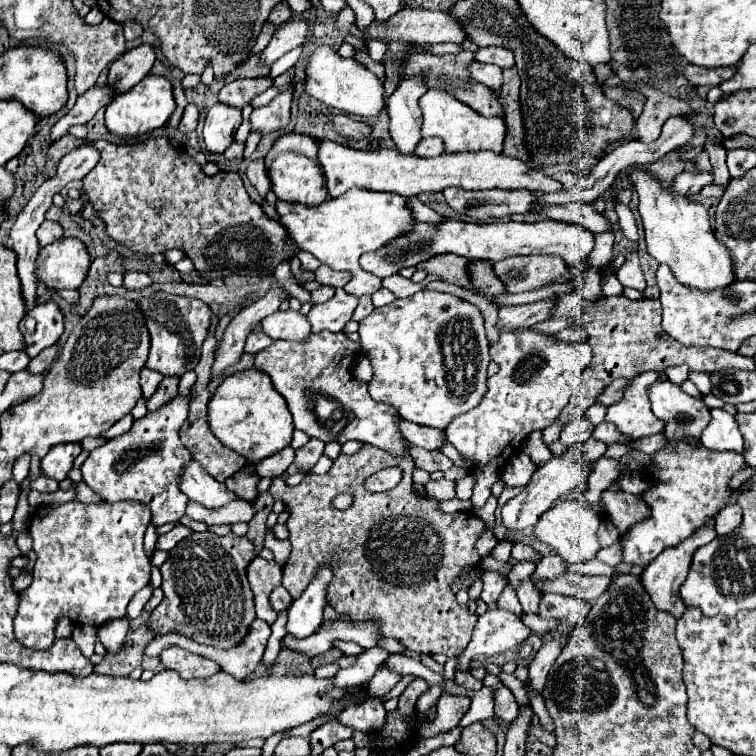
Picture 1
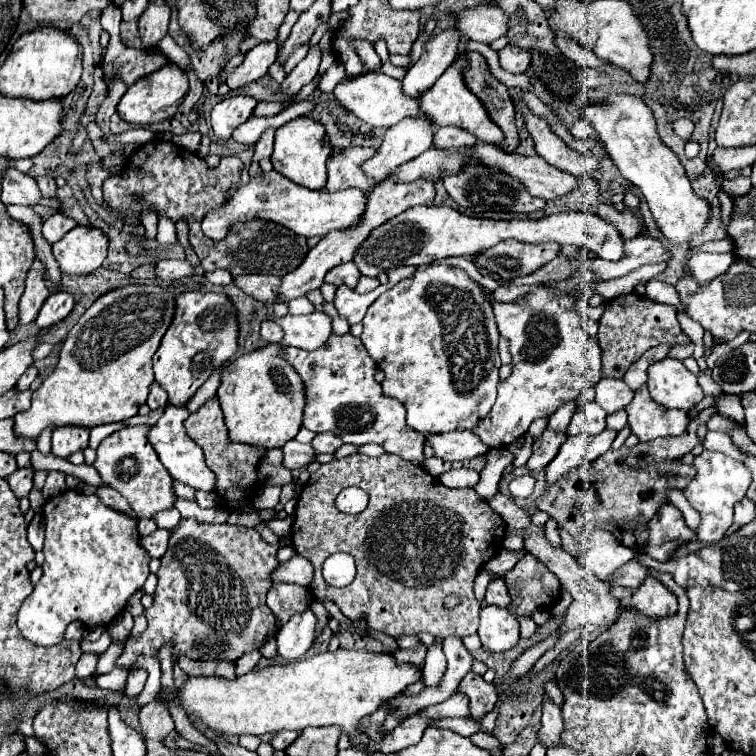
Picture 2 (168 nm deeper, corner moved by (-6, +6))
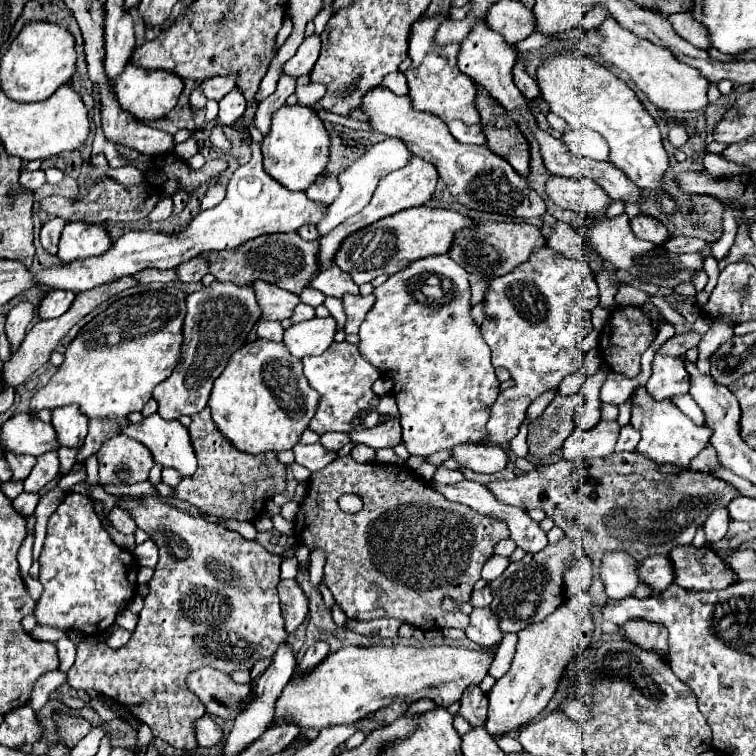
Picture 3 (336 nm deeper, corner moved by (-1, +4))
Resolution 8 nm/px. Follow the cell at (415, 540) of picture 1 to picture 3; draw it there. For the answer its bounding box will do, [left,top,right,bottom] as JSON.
[294,456,508,630]

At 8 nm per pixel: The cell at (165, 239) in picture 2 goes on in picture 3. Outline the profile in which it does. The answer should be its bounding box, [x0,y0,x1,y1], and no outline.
[148,194,172,222]

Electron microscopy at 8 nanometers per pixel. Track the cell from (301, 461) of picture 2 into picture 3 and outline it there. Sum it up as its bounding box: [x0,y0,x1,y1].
[294,444,336,472]

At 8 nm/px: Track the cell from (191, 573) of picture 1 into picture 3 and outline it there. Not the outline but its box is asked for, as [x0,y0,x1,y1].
[68,498,288,752]

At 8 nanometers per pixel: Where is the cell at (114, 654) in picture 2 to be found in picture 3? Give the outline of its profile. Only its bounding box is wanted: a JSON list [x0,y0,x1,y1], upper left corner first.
[106,626,132,648]

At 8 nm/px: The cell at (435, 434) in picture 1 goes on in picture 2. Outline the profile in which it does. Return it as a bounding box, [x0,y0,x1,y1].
[429,430,489,462]

